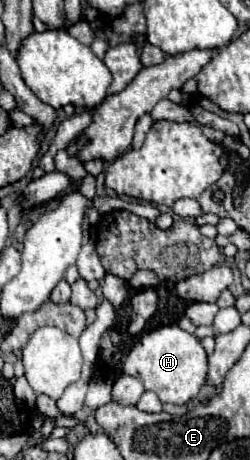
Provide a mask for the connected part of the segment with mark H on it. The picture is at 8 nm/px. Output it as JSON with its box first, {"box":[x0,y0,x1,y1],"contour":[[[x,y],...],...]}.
{"box":[123,325,207,405],"contour":[[[177,325],[162,326],[161,329],[145,333],[135,343],[135,347],[123,359],[123,373],[141,379],[145,389],[153,391],[161,403],[185,405],[195,399],[199,389],[205,385],[207,353],[195,335],[183,331]]]}

